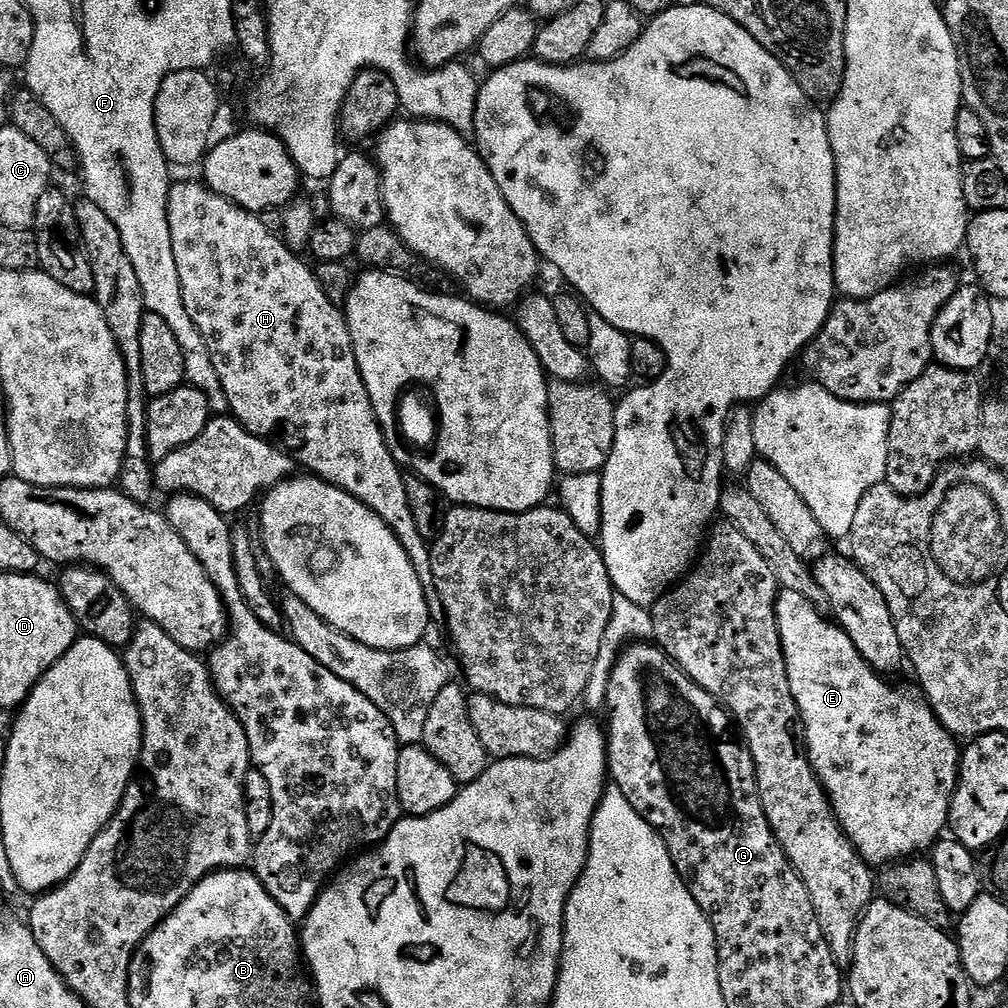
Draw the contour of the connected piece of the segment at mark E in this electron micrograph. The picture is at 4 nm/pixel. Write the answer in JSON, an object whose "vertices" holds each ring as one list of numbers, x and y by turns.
{"vertices":[[786,589,777,595,776,625,784,647,784,661,788,671,790,690,794,694,796,709,800,711,799,721,802,725,802,739,806,745,808,761,812,763,812,769,816,771,816,776,824,787,829,802,832,803,832,813,836,815,840,829,848,835,848,841,854,845,857,854,870,866,877,866,876,864,888,866,893,862,900,862,905,858,927,853,936,841,941,839,943,832,940,831,945,831,948,828,948,811,952,805,952,793,956,790,956,782,960,775,960,757,962,755,961,745,956,745,959,744,957,737,940,725,940,719,932,713,932,705,928,703,927,699,921,698,919,695,917,695,918,697,911,696,910,693,903,692,900,688,891,688,884,681,887,679,881,673,875,672,862,658,862,654,858,654,854,642,850,642,850,638,845,634,843,628,821,615,818,609,801,594]]}

